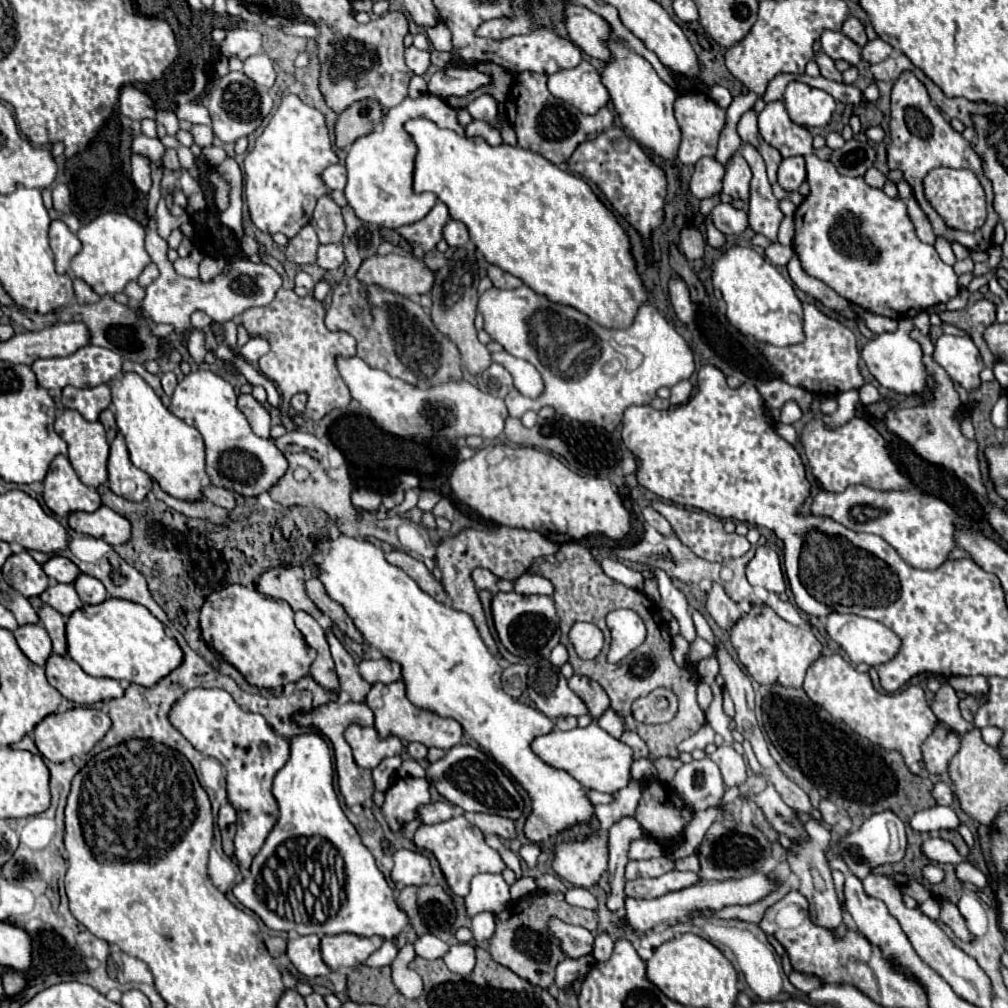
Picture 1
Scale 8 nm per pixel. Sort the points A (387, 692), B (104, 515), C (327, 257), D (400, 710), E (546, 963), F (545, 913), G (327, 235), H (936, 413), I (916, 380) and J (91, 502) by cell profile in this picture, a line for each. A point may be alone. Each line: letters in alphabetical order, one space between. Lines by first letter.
A D
B
C
E F
G
H
I
J

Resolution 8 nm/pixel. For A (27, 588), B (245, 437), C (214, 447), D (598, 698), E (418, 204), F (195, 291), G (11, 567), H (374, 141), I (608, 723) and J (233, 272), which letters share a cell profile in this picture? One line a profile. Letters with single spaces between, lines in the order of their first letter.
A G
B C
D
E H
F J
I

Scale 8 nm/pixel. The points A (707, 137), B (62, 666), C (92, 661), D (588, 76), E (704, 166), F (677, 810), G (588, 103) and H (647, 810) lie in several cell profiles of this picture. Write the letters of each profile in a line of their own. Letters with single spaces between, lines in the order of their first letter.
A
B
C
D G
E
F H

